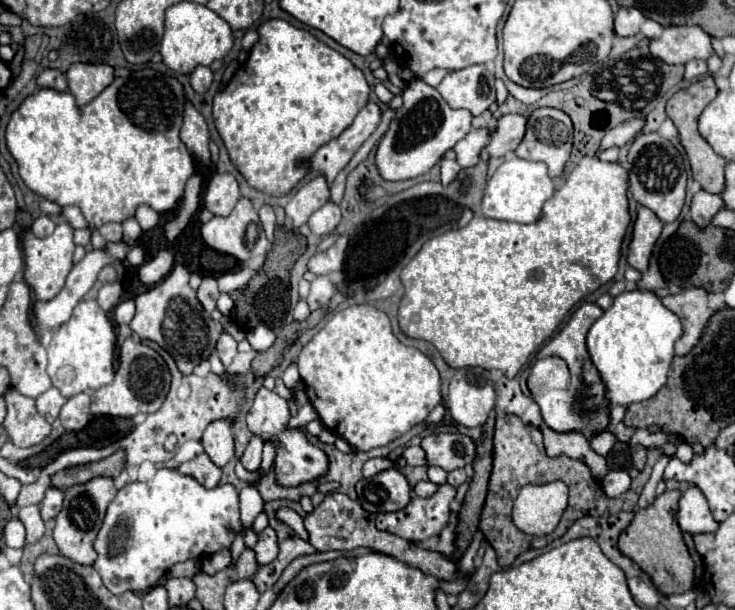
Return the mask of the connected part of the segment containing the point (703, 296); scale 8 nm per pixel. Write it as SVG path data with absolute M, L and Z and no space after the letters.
M690 287L676 295L662 297L662 305L676 313L682 321L684 333L676 341L676 355L686 355L698 343L708 317L714 313L708 309L708 293L704 289Z

